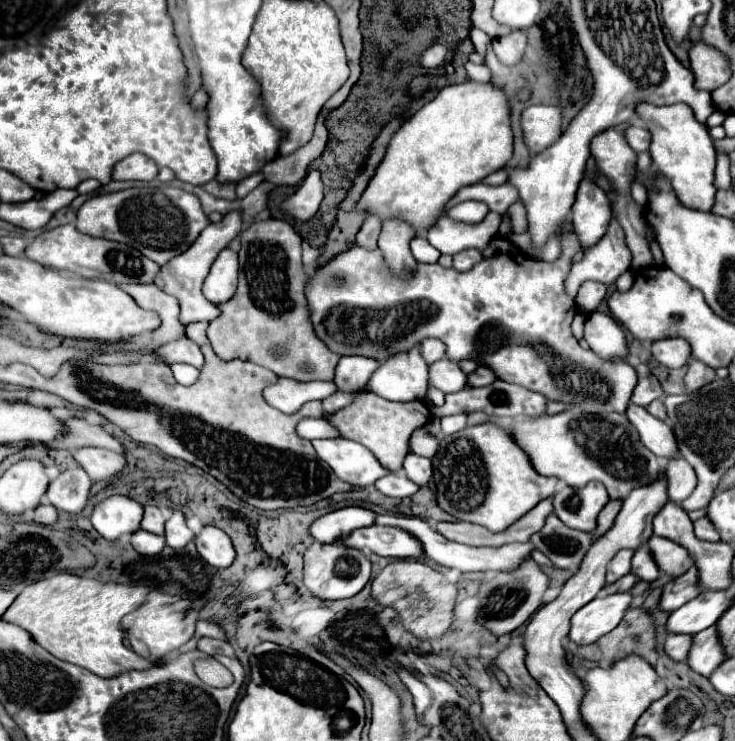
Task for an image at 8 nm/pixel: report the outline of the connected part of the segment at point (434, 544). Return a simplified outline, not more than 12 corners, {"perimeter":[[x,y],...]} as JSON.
{"perimeter":[[378,516],[376,524],[420,538],[424,556],[460,572],[512,570],[530,542],[472,548],[446,540],[416,516]]}

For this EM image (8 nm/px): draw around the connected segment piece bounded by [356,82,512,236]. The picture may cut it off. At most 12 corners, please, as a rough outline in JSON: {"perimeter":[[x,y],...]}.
{"perimeter":[[446,86],[392,136],[356,210],[424,236],[504,168],[510,108]]}

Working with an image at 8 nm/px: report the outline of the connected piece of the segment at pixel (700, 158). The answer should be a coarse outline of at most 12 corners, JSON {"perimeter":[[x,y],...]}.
{"perimeter":[[636,106],[682,206],[714,204],[716,152],[692,108]]}

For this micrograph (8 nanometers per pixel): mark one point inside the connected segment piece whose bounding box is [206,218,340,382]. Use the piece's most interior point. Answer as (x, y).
(268, 321)

